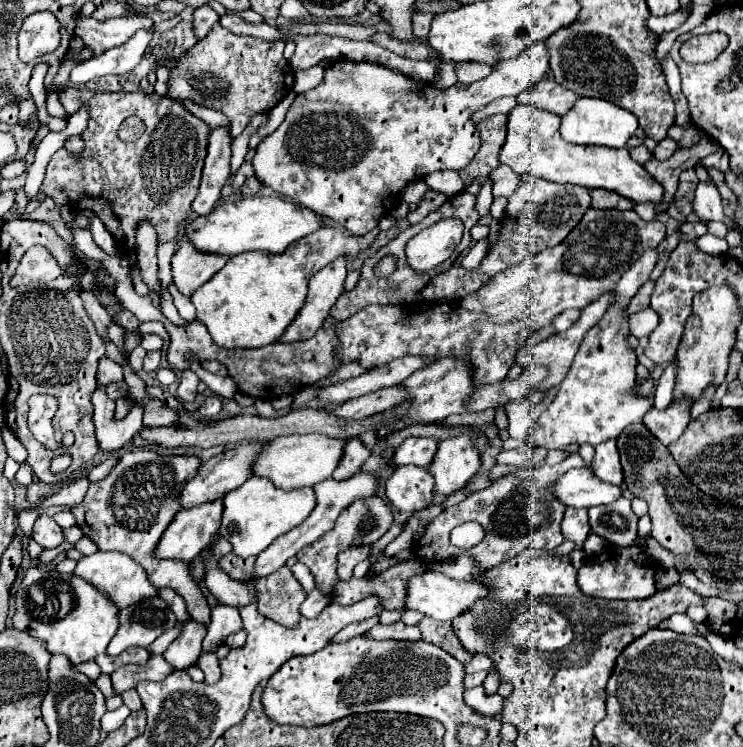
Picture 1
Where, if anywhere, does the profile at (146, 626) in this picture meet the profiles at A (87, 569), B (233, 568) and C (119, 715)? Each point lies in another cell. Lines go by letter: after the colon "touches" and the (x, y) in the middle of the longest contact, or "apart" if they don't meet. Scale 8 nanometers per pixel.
A: touches (138, 602)
B: apart
C: apart

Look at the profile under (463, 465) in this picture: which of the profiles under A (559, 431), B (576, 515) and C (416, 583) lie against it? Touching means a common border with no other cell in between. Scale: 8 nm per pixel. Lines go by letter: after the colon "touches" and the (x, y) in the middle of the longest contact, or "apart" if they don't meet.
A: apart
B: apart
C: apart

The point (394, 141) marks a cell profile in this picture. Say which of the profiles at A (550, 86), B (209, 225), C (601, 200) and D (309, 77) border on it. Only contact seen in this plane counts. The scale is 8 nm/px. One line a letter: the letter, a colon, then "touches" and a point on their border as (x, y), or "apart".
A: touches (533, 85)
B: touches (300, 205)
C: apart
D: touches (316, 86)

